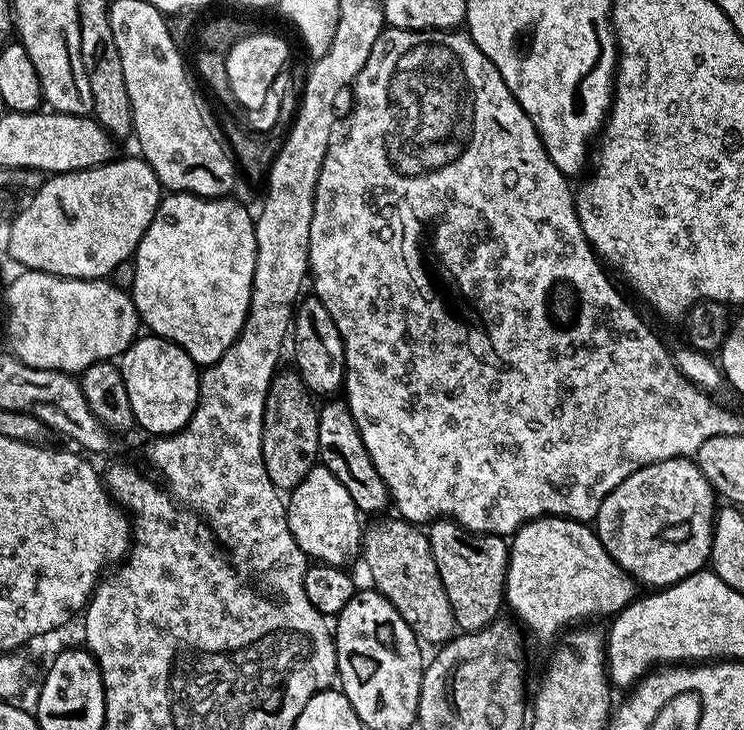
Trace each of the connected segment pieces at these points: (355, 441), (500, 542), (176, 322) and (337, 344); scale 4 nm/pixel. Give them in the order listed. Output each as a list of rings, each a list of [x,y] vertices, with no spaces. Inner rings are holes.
[[[325,399],[318,409],[319,463],[326,470],[330,470],[330,474],[334,474],[334,478],[338,478],[342,486],[346,486],[350,498],[354,498],[354,506],[361,514],[383,513],[380,511],[386,506],[388,508],[390,504],[387,486],[378,474],[378,470],[374,470],[370,450],[366,450],[366,442],[362,442],[362,434],[354,422],[354,414],[350,414],[347,399]]]
[[[436,519],[427,525],[426,531],[430,550],[434,554],[434,566],[438,566],[442,586],[446,586],[446,598],[450,598],[457,629],[461,633],[478,632],[480,628],[495,621],[501,615],[500,607],[505,607],[509,541],[503,536],[471,532],[452,519]]]
[[[174,192],[165,195],[161,199],[157,212],[154,214],[153,221],[150,222],[149,229],[145,236],[137,244],[134,255],[136,269],[132,272],[132,288],[130,295],[136,306],[136,312],[140,315],[141,325],[151,335],[161,336],[164,340],[174,342],[185,352],[191,360],[198,366],[207,366],[218,362],[222,354],[238,338],[242,326],[246,322],[246,314],[250,306],[250,294],[252,293],[252,283],[254,282],[254,262],[256,261],[256,222],[253,213],[233,198],[213,198],[210,196],[195,196],[189,192]]]
[[[315,294],[305,295],[297,303],[290,336],[292,339],[290,348],[296,351],[295,371],[299,373],[301,382],[309,392],[320,398],[328,398],[339,393],[344,386],[342,334],[338,334],[338,326],[334,326],[334,318],[330,318],[330,310],[322,306],[322,302]]]

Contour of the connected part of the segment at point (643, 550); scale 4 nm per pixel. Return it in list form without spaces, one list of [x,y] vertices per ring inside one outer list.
[[[679,456],[639,468],[602,502],[594,531],[633,580],[652,590],[669,588],[709,563],[717,493],[695,459]]]

